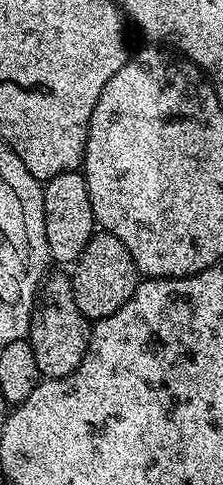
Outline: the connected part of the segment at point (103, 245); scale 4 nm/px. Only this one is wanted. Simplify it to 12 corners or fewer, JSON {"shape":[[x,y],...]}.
{"shape":[[96,231],[69,276],[81,315],[113,315],[141,280],[125,243]]}

